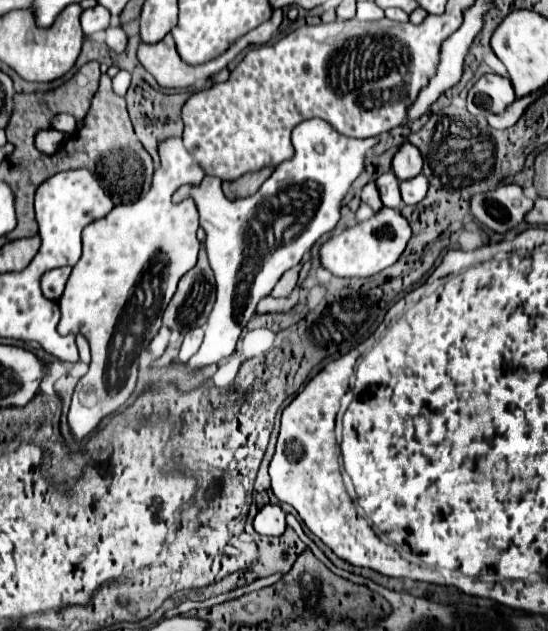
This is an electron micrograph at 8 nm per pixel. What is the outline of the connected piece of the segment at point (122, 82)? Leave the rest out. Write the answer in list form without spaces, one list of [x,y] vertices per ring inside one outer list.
[[[119,71],[119,73],[113,77],[113,91],[115,91],[117,95],[125,95],[127,89],[129,89],[129,85],[131,85],[131,73]]]

